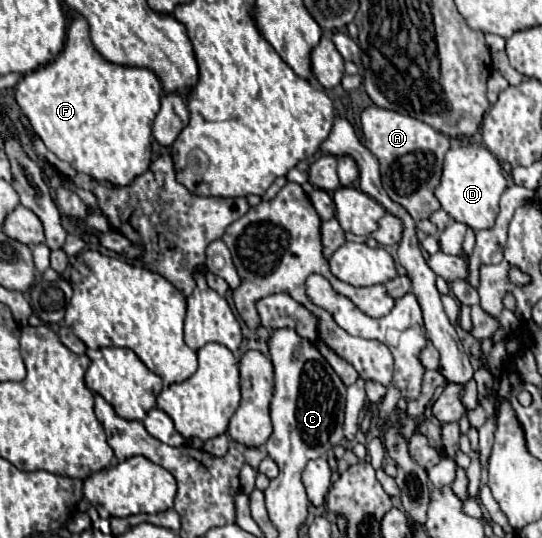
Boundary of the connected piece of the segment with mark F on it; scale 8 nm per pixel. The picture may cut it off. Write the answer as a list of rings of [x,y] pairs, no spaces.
[[[74,19],[68,29],[64,51],[47,65],[24,75],[16,87],[16,103],[28,117],[32,129],[44,145],[62,161],[68,161],[78,173],[90,175],[96,181],[128,185],[150,167],[150,137],[152,121],[160,109],[162,85],[158,77],[142,67],[120,67],[106,61],[94,47],[88,35],[88,21]]]

